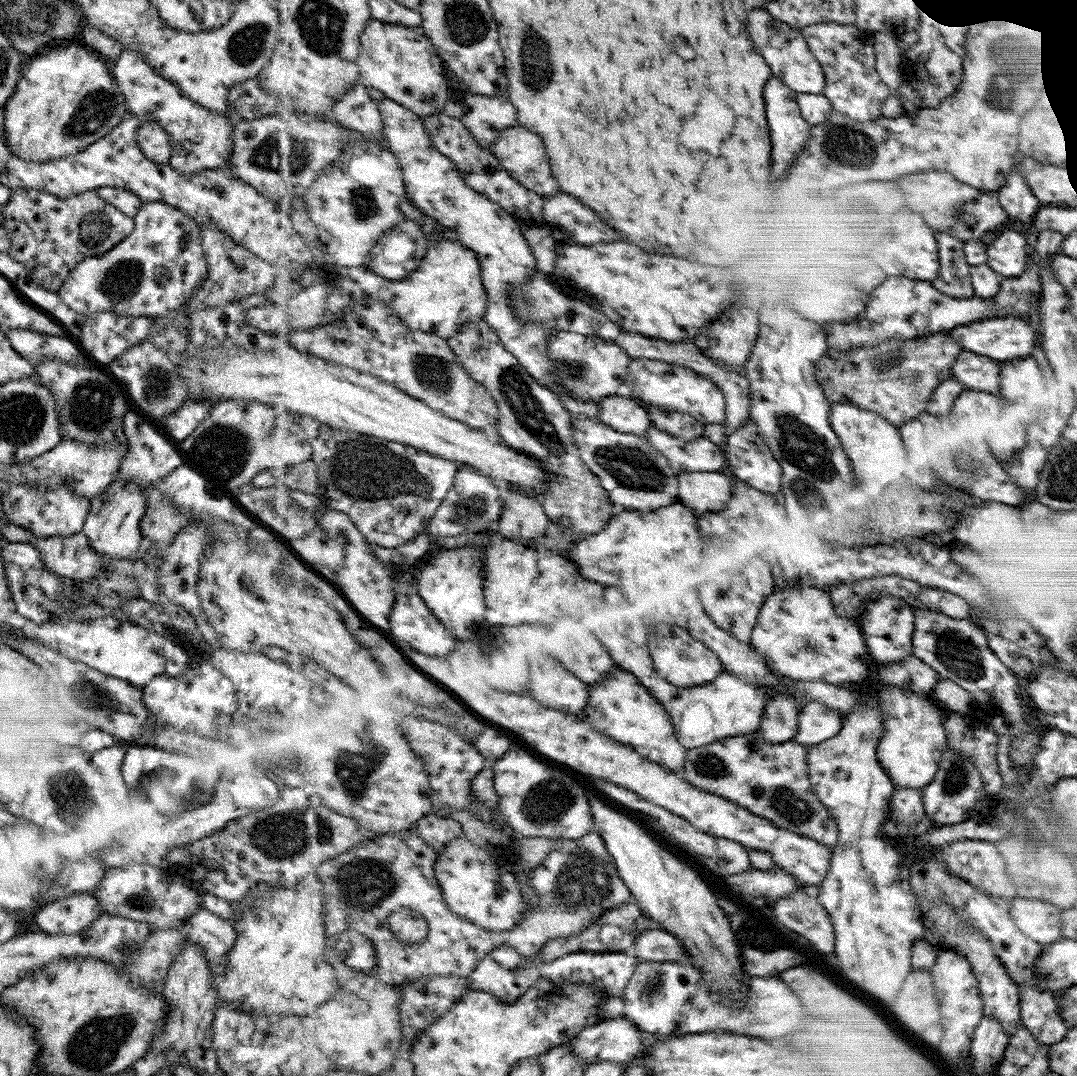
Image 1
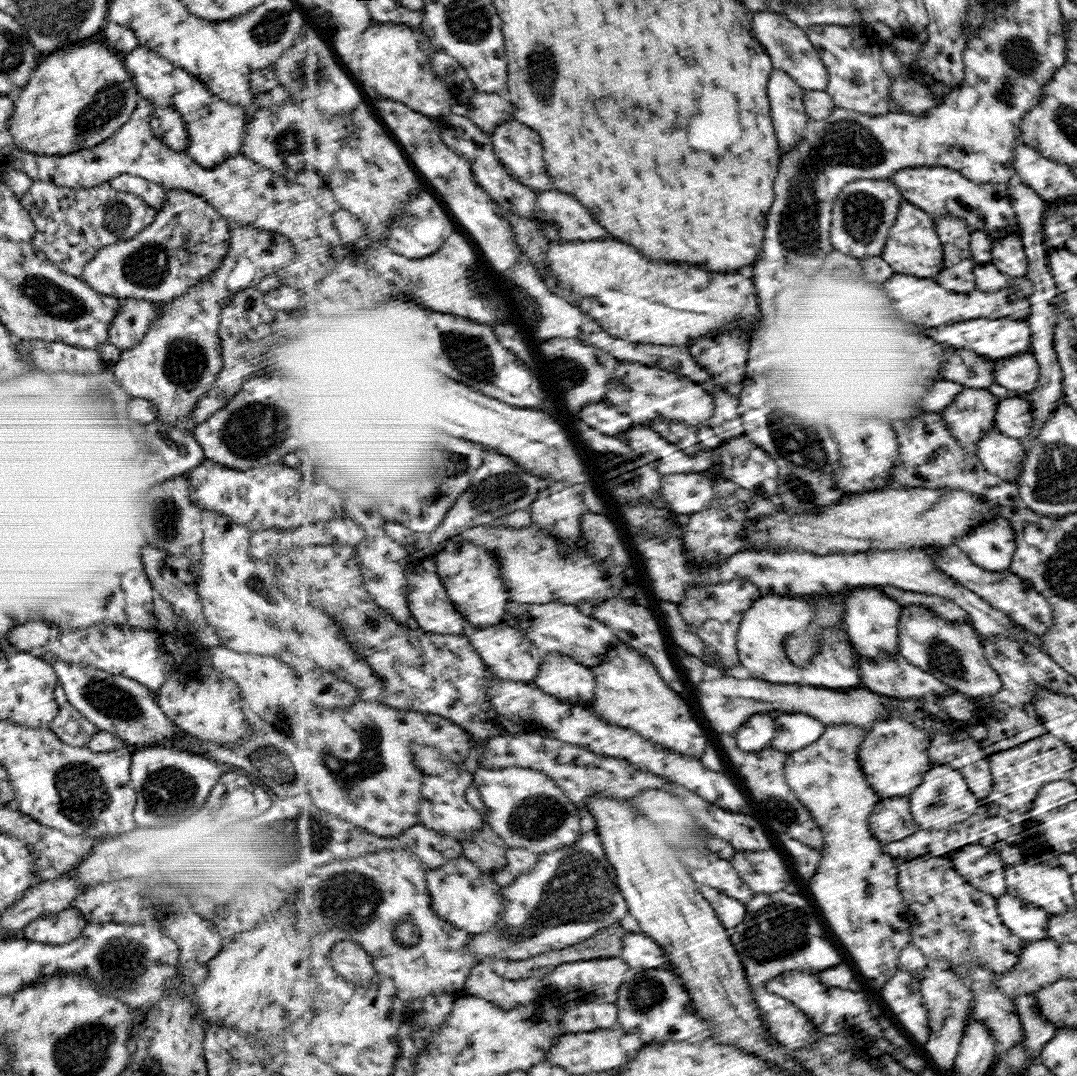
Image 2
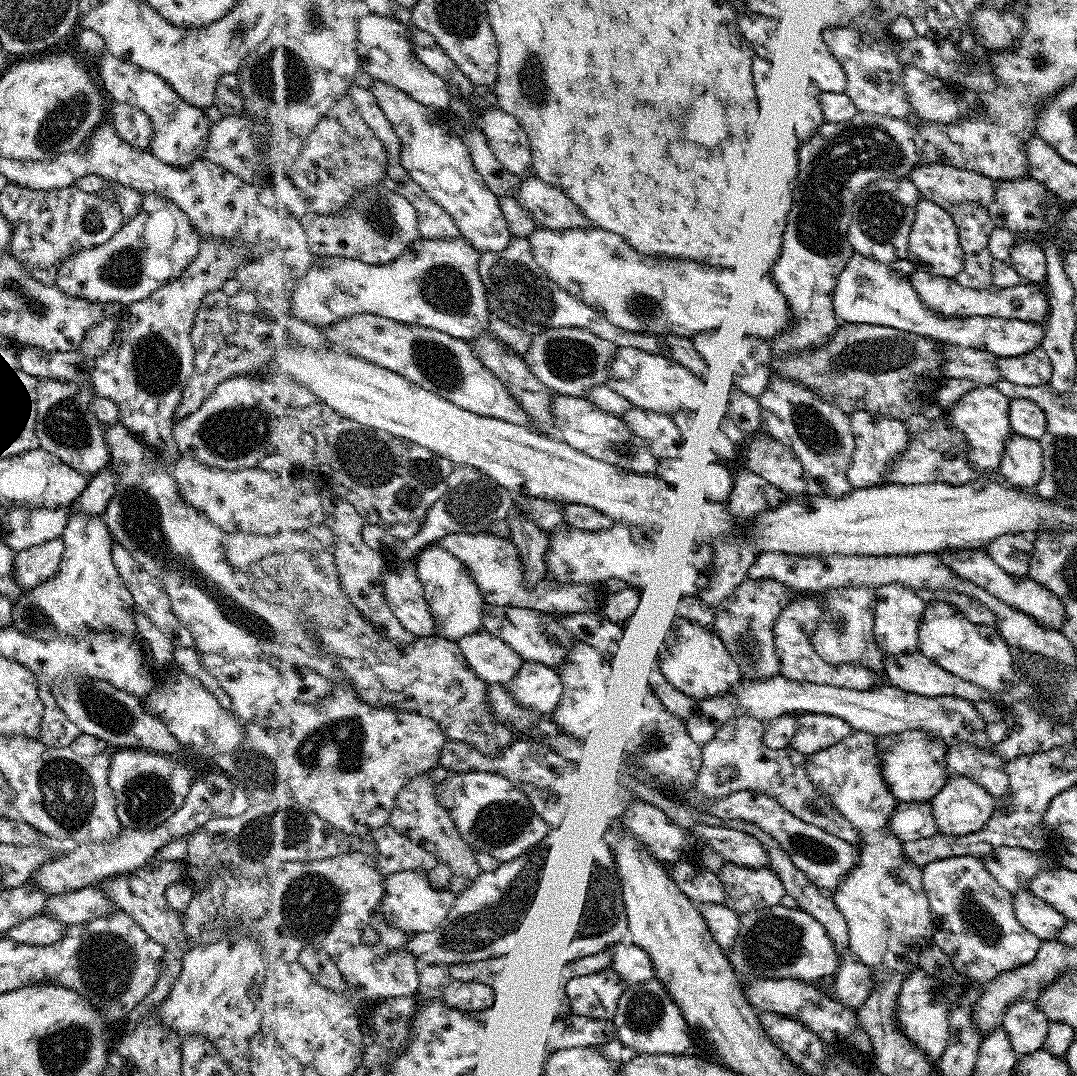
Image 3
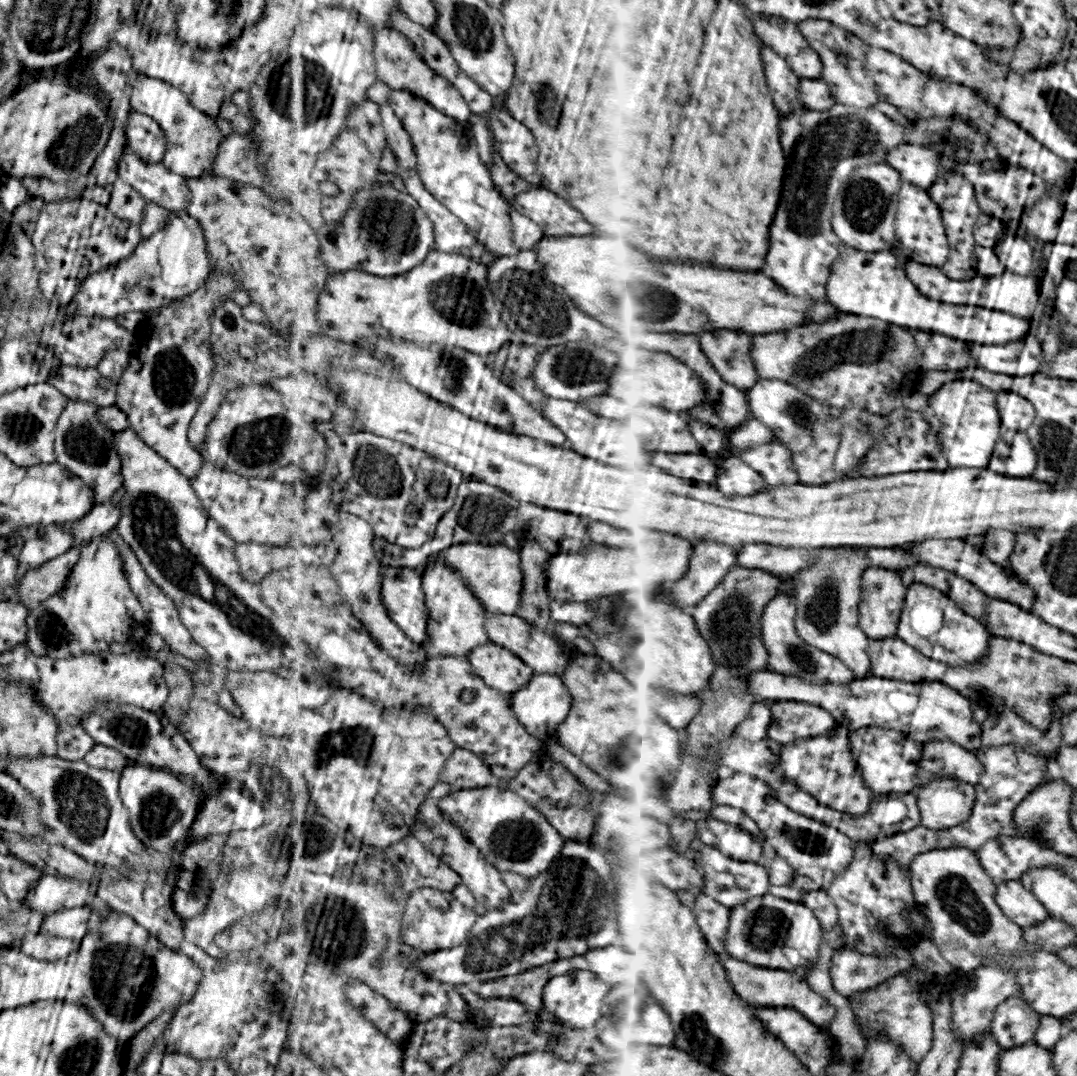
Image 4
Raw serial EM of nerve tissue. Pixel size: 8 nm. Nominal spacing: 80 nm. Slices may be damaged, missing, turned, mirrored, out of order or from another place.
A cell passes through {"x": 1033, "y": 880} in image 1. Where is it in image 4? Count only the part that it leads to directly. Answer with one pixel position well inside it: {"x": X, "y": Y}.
{"x": 1062, "y": 897}

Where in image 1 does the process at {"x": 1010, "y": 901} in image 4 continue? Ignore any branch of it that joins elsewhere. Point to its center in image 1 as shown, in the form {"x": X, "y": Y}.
{"x": 1036, "y": 921}

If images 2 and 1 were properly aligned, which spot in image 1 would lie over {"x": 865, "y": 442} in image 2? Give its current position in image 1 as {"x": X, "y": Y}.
{"x": 864, "y": 444}

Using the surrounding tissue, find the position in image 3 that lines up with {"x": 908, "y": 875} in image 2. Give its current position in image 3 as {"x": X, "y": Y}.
{"x": 933, "y": 873}

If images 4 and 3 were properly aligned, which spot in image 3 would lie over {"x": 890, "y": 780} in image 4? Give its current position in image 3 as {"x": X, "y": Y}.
{"x": 906, "y": 792}

